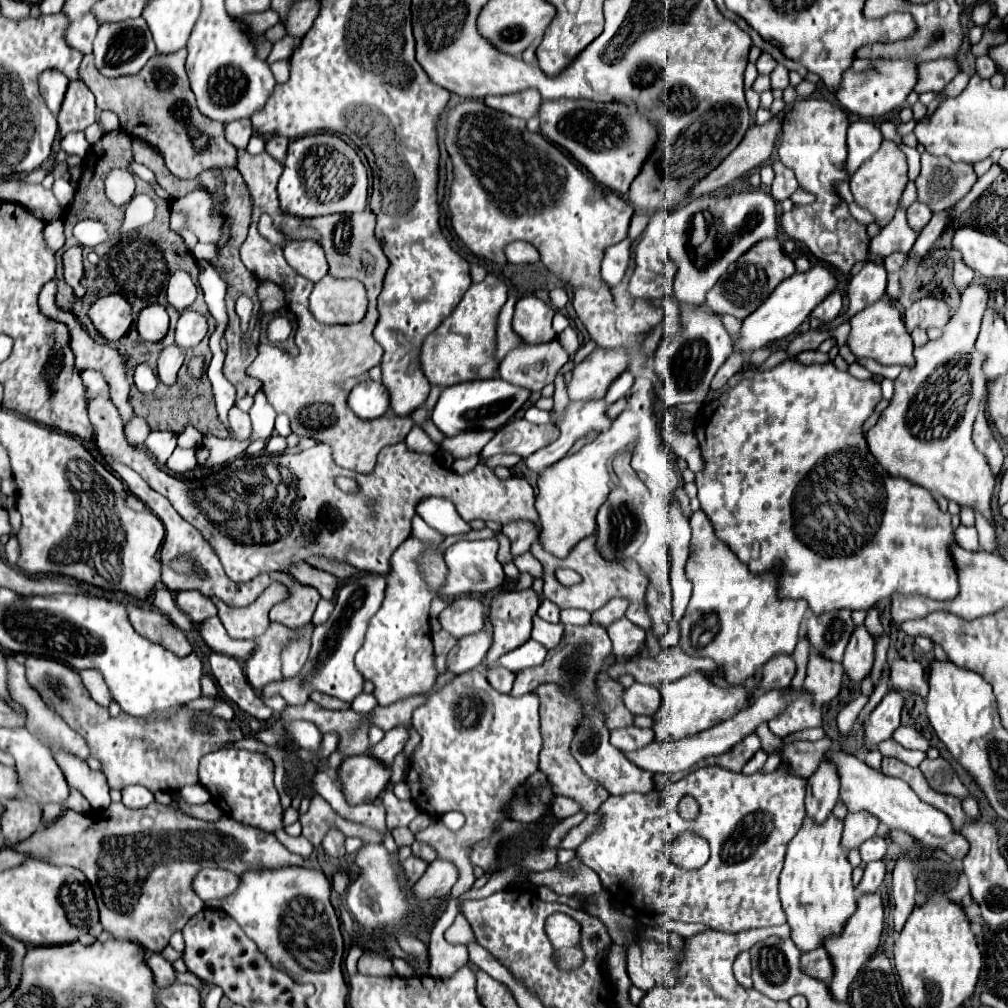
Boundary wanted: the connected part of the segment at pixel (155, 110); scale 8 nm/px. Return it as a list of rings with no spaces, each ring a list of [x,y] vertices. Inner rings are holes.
[[[180,49],[176,53],[168,53],[168,55],[156,53],[152,57],[152,61],[148,61],[148,65],[144,65],[144,69],[140,73],[136,73],[136,75],[104,77],[94,67],[92,55],[88,53],[88,55],[84,55],[82,65],[80,65],[80,77],[88,85],[88,89],[96,95],[98,109],[114,111],[120,117],[120,127],[128,135],[144,139],[150,145],[154,145],[162,153],[162,157],[166,161],[166,167],[178,179],[192,179],[192,177],[200,175],[204,169],[210,169],[210,167],[234,167],[236,165],[236,147],[226,141],[226,137],[224,137],[224,123],[212,121],[212,119],[204,117],[196,109],[196,99],[194,99],[194,93],[192,93],[190,83],[188,83],[184,61],[186,61],[186,49]]]

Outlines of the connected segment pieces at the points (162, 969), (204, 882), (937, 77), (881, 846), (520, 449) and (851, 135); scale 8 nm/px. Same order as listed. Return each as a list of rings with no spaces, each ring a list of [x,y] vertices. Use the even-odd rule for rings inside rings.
[[[152,953],[152,955],[146,959],[146,963],[148,963],[148,967],[152,969],[156,987],[168,987],[168,985],[174,983],[176,973],[174,973],[174,969],[172,969],[172,963],[166,961],[160,953]]]
[[[202,869],[192,881],[192,889],[202,901],[222,899],[236,889],[238,881],[240,879],[226,869]]]
[[[936,59],[936,61],[928,61],[928,63],[920,63],[918,65],[918,81],[914,91],[916,93],[924,93],[924,91],[942,91],[942,87],[946,87],[952,77],[958,73],[958,63],[954,59]]]
[[[880,835],[870,837],[868,841],[864,841],[864,845],[860,845],[860,855],[862,855],[864,863],[874,861],[874,859],[882,859],[886,855],[886,841]]]
[[[516,419],[498,429],[480,455],[488,459],[500,453],[518,453],[520,457],[526,459],[534,451],[556,441],[556,437],[558,437],[556,425],[534,425],[526,419]]]
[[[854,121],[848,129],[848,159],[846,159],[846,173],[852,177],[856,169],[878,151],[882,143],[882,133],[868,121]]]

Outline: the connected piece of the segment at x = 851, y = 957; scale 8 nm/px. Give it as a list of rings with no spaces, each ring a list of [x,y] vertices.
[[[864,893],[858,897],[856,913],[848,919],[848,925],[844,925],[844,933],[840,933],[840,937],[830,937],[828,941],[824,941],[824,949],[828,949],[834,963],[834,979],[830,981],[830,991],[836,999],[844,1001],[848,997],[848,987],[854,981],[856,973],[878,949],[882,929],[884,929],[884,905],[880,893]]]

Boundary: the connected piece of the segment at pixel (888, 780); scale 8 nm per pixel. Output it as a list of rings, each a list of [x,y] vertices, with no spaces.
[[[832,751],[832,759],[838,765],[840,799],[846,803],[848,811],[864,809],[864,811],[872,813],[874,817],[878,817],[888,829],[906,831],[908,835],[916,837],[924,845],[946,851],[952,859],[964,859],[968,855],[970,843],[964,839],[964,835],[960,835],[960,831],[954,829],[950,817],[946,817],[946,813],[942,813],[940,809],[934,809],[932,805],[918,799],[918,795],[908,787],[906,781],[902,781],[898,777],[888,777],[882,771],[868,767],[858,757],[842,753],[842,751]]]

